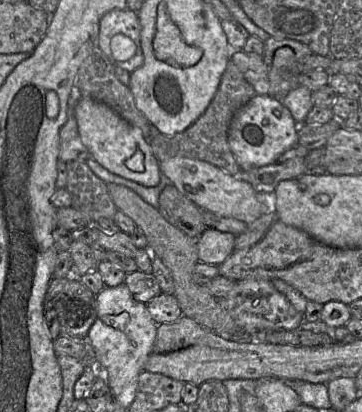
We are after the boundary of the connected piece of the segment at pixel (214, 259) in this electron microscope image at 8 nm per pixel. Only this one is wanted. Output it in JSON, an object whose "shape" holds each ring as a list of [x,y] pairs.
{"shape":[[[206,229],[197,239],[199,261],[219,266],[235,250],[235,239],[232,233]]]}

